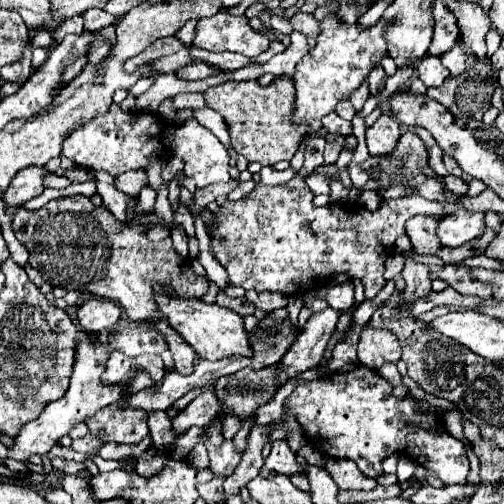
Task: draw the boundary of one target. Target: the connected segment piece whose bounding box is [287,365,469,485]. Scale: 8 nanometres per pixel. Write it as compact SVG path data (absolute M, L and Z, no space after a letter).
M359 365L357 369L349 373L329 373L321 379L315 381L303 381L295 387L295 391L289 395L287 403L291 407L291 413L297 417L299 425L309 437L309 443L315 447L323 449L329 457L341 457L341 459L351 459L355 465L367 475L367 477L379 477L383 475L381 461L389 457L391 453L405 453L409 447L409 455L423 465L425 469L433 471L445 485L451 483L467 483L467 473L469 473L469 459L463 449L463 441L451 437L443 421L435 415L427 415L421 411L421 403L413 401L411 397L407 399L395 399L391 397L391 385L373 369L367 369Z

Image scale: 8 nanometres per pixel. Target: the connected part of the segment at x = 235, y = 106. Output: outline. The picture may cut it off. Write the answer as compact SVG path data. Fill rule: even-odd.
M291 77L271 81L267 87L259 87L257 81L225 81L221 85L209 87L203 95L207 107L223 115L233 147L237 153L245 155L247 161L257 161L269 167L285 159L289 161L309 131L309 123L293 121L295 83Z

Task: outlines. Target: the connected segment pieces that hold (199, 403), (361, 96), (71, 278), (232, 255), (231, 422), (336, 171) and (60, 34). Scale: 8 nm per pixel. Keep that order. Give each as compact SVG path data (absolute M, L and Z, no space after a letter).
M213 383L203 385L201 395L197 395L183 411L179 411L173 417L173 433L175 437L181 437L183 433L187 433L193 425L207 425L207 421L211 421L211 417L215 417L219 413L219 405L215 401L215 393L213 393Z
M363 81L363 85L359 89L355 89L355 93L351 95L349 101L353 103L355 111L361 111L363 105L365 105L365 101L367 101L367 97L369 97L369 89L367 89L367 81Z
M85 195L53 199L37 211L17 207L13 213L13 231L31 255L31 267L35 267L51 285L79 289L115 301L133 321L159 321L157 329L171 345L175 369L181 375L189 375L193 371L195 351L169 329L159 307L153 307L153 283L167 285L177 297L201 297L207 291L207 279L193 273L191 261L181 257L171 247L169 239L167 245L151 245L143 235L143 229L143 225L129 225L115 219L107 207L95 207Z
M295 175L287 185L267 187L259 183L249 193L249 197L239 201L225 201L221 205L221 211L217 213L221 223L211 229L211 249L215 251L215 257L221 261L221 265L227 269L229 281L233 285L255 291L279 291L283 295L299 295L307 293L307 289L323 285L335 273L345 273L351 280L360 279L366 298L372 299L386 284L385 261L389 253L395 250L395 239L405 233L407 219L415 215L433 215L437 221L441 221L445 217L443 203L429 201L421 195L387 199L379 205L377 211L369 211L359 203L351 205L343 201L315 207L311 199L313 193L305 185L301 185L301 175Z
M227 409L227 419L223 425L223 436L226 440L232 439L238 432L238 419L230 416L230 409Z
M337 163L321 165L309 177L305 177L305 185L317 195L329 193L331 191L331 179L339 179L339 175L341 175L341 169L339 169Z
M75 15L75 17L67 19L59 29L53 31L53 37L59 43L67 33L83 33L83 19L81 19L81 15Z

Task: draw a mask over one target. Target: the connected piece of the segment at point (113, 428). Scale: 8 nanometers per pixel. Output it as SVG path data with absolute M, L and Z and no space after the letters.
M107 405L91 421L87 421L87 427L91 433L97 433L97 429L105 431L103 441L115 441L115 443L139 443L149 435L147 427L147 413L143 409L121 409L119 405Z

